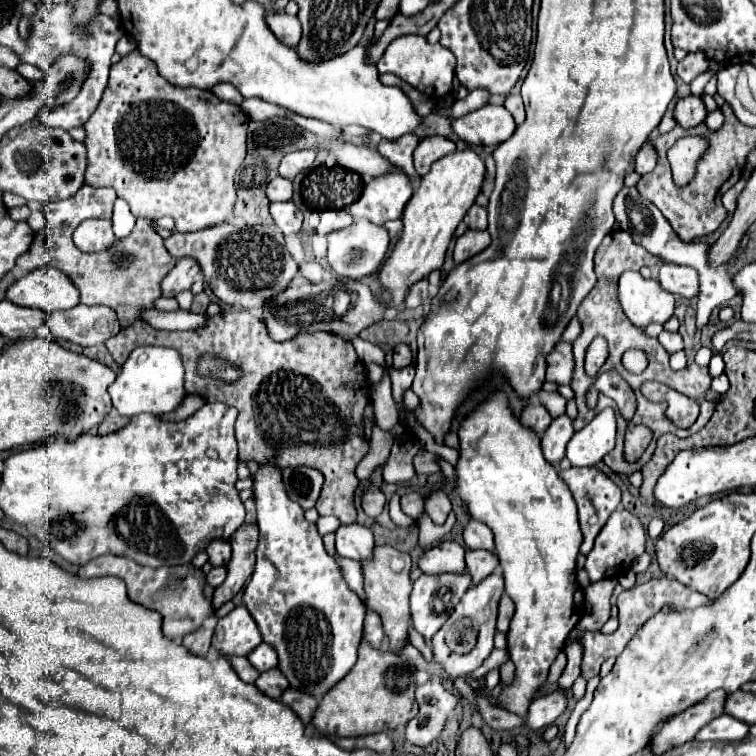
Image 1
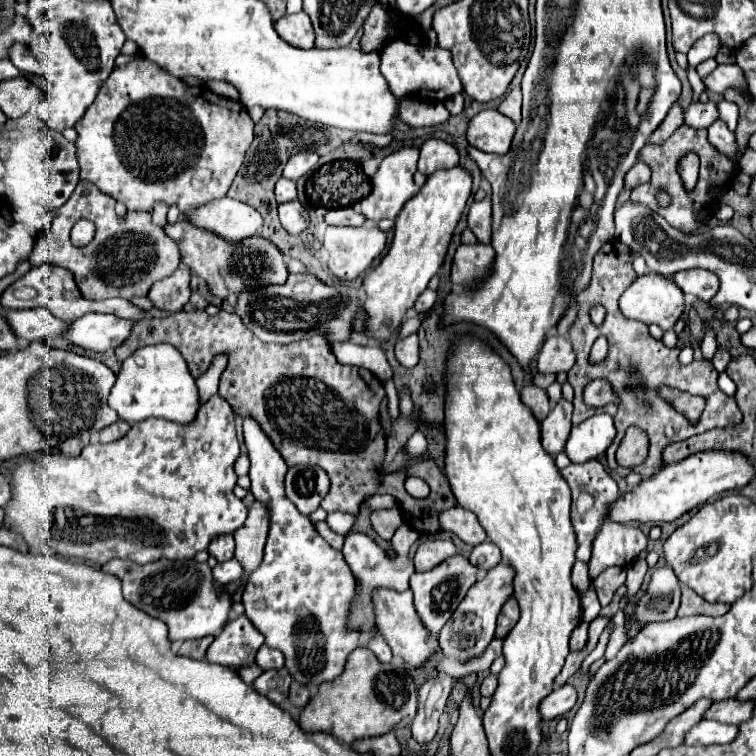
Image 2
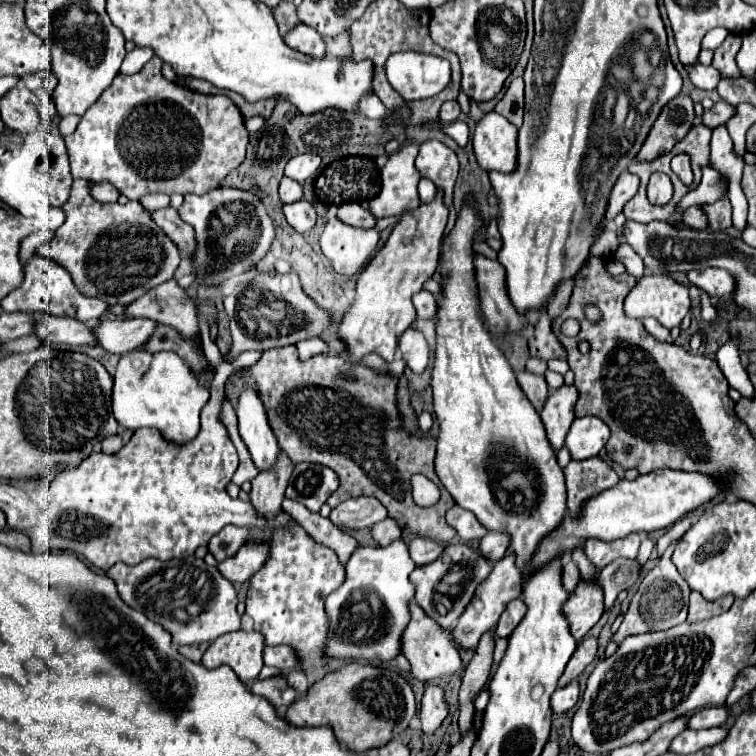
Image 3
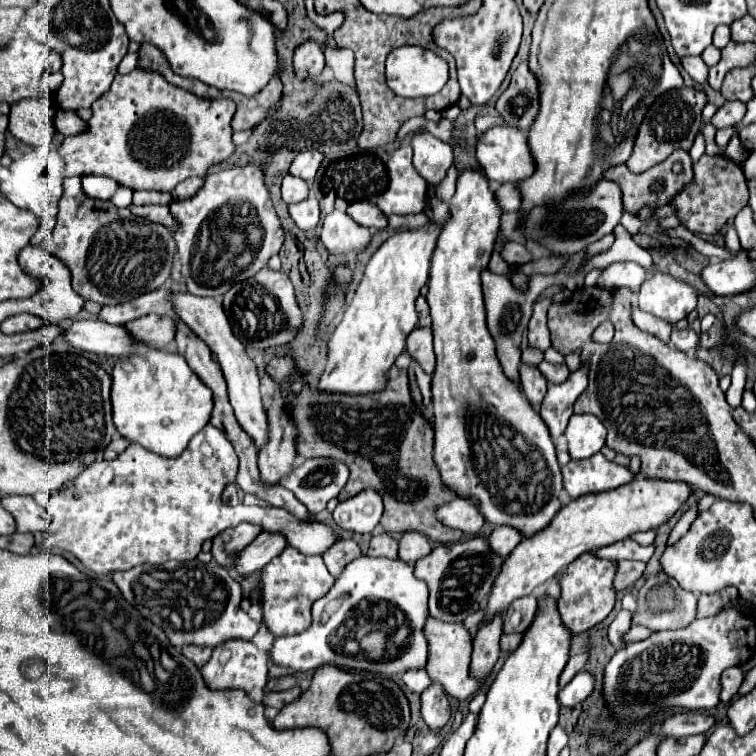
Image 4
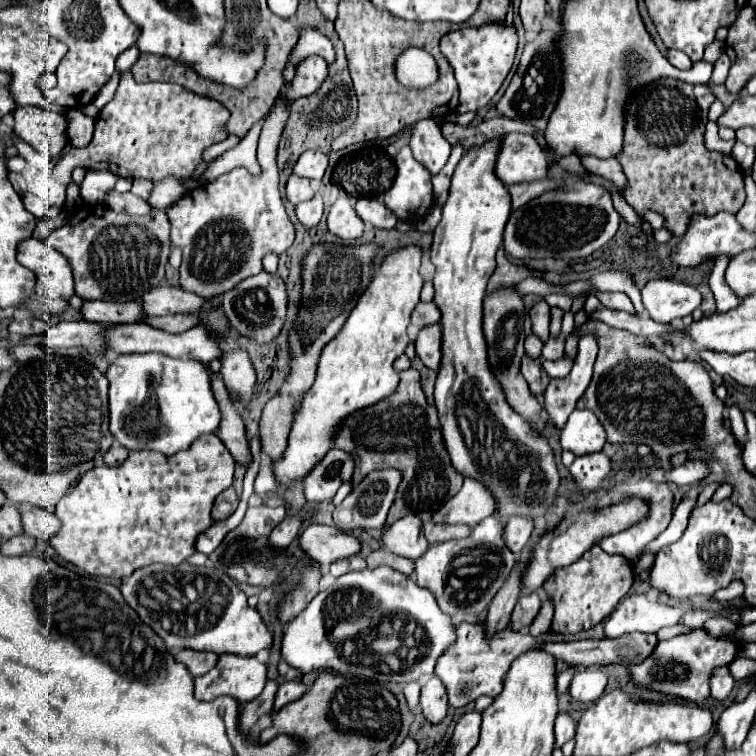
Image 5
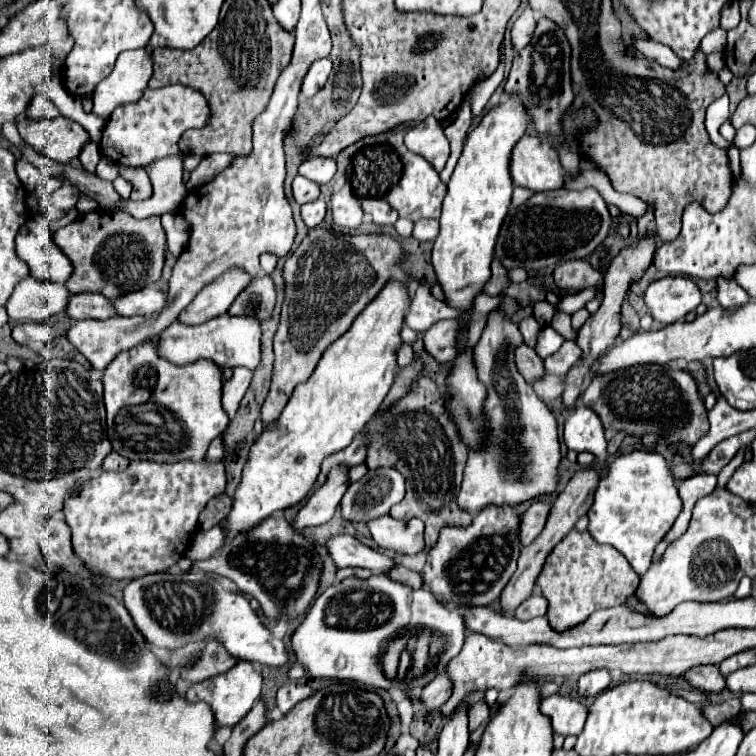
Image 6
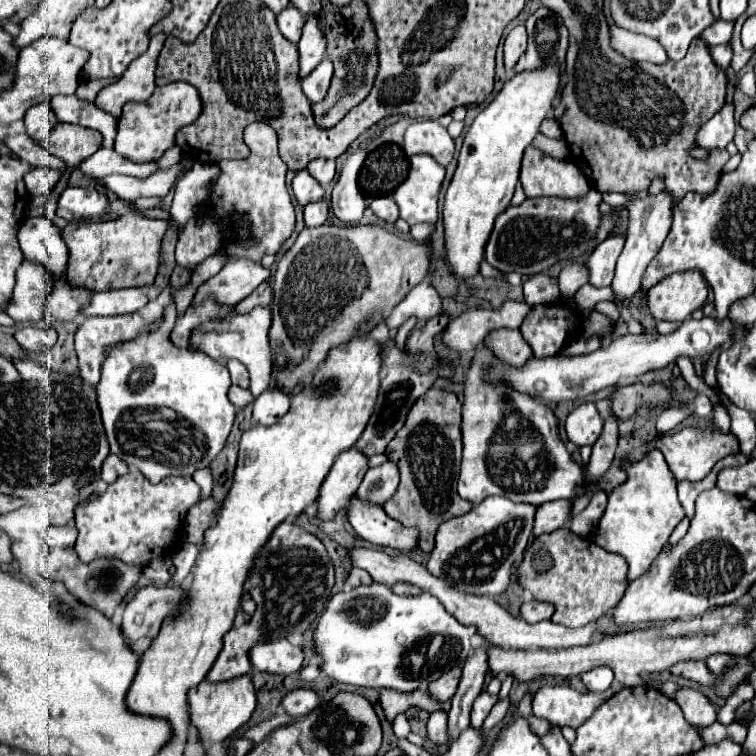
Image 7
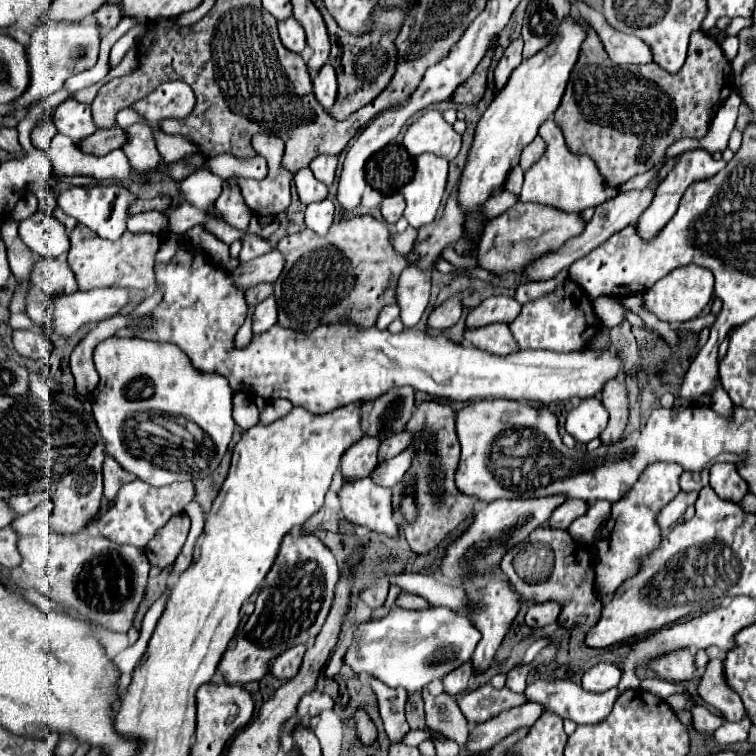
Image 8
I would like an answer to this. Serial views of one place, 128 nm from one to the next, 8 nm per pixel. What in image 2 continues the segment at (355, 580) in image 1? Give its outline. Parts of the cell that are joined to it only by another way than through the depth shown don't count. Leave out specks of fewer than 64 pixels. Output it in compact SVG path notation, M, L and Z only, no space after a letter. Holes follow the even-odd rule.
M378 636L378 638L370 640L368 648L376 654L376 658L380 658L380 662L390 662L390 660L392 660L392 650L388 648L388 644L384 642L384 638L382 638L382 636Z

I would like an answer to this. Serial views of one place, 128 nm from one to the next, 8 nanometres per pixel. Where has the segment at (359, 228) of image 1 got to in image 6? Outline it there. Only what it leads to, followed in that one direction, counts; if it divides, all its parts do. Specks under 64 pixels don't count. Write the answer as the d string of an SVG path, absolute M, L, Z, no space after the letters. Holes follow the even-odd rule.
M346 182L344 188L332 194L332 218L338 226L344 228L358 228L362 224L364 210L360 206L360 198L354 196L352 186Z

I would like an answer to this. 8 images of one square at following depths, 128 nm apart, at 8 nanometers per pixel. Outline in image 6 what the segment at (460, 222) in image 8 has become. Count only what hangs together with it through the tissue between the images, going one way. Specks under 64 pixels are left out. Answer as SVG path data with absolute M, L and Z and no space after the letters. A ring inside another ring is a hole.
M312 228L304 236L296 252L284 262L284 302L280 312L280 324L274 334L274 370L270 392L262 406L264 424L274 422L290 400L296 384L310 378L324 350L338 340L354 322L354 318L378 296L378 292L392 280L392 268L404 260L402 246L388 234L342 234L326 228Z

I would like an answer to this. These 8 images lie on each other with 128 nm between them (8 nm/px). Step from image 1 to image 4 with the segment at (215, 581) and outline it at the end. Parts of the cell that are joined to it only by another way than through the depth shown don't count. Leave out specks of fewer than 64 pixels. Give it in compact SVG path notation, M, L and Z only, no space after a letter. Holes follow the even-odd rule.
M262 532L252 544L248 544L240 556L236 558L234 570L242 576L252 574L254 570L264 568L272 558L282 554L282 550L288 546L286 538L278 532Z

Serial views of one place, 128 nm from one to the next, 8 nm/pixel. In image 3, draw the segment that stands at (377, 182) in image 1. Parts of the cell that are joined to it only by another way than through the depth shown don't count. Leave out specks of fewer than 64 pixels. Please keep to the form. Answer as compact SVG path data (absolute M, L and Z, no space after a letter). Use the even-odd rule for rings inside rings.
M410 142L394 152L380 170L380 192L368 200L368 208L376 218L400 216L404 210L420 206L418 182L422 176L414 166L416 156L418 144Z

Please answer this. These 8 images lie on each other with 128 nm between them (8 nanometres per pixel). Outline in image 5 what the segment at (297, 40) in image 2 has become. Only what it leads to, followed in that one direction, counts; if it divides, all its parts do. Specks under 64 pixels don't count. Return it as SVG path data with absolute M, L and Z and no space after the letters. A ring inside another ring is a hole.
M312 56L298 66L298 74L292 80L292 86L286 92L288 100L296 100L308 94L314 94L328 76L328 64L320 56ZM264 118L256 126L252 126L252 130L232 150L224 152L214 162L210 162L208 168L204 170L204 174L200 176L200 180L212 182L218 176L222 176L222 174L226 174L238 166L244 166L248 170L260 170L258 160L256 160L256 148L258 148L258 134L260 134L262 124L264 124Z

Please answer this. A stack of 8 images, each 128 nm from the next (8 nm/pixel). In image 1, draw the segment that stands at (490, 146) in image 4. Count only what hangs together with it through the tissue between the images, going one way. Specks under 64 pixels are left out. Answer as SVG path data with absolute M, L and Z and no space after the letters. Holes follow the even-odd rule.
M482 106L458 120L452 120L454 132L472 146L498 146L514 134L514 118L504 106Z

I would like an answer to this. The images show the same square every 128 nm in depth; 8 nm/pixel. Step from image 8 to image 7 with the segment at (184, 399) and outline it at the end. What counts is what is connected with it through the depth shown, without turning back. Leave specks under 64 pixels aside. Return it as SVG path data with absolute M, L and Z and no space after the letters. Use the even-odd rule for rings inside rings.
M168 304L164 308L164 322L156 332L140 334L138 338L108 346L102 358L102 378L96 386L98 408L110 442L110 452L122 458L130 468L140 470L152 484L158 484L168 476L192 476L192 472L208 468L224 448L236 416L236 408L228 400L228 368L218 364L214 358L208 358L204 352L176 348L168 338L174 322L176 306ZM156 408L170 408L174 418L158 414Z

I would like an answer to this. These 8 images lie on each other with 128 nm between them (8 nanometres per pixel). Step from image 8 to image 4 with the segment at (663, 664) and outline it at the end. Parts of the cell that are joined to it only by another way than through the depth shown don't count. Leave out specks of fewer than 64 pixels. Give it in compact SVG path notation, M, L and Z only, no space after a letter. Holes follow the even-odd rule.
M738 666L724 670L724 674L720 676L720 686L722 686L722 690L720 690L720 702L728 704L736 696L742 680L744 680L744 672Z

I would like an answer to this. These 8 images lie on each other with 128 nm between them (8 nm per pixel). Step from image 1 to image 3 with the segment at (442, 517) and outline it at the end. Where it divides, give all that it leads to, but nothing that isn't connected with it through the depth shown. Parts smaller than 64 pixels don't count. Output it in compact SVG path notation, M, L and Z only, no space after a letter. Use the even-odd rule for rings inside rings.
M452 506L446 514L446 522L458 532L458 536L464 542L474 542L480 540L488 530L476 520L476 516L460 506Z

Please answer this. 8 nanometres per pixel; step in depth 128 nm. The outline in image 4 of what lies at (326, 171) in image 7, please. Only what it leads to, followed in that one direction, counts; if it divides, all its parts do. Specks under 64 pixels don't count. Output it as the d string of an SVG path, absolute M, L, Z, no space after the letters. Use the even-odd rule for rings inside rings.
M308 150L308 152L300 152L292 166L290 166L290 174L292 176L298 176L298 178L304 178L306 182L312 182L318 168L320 168L320 162L322 162L322 154L316 152L316 150Z

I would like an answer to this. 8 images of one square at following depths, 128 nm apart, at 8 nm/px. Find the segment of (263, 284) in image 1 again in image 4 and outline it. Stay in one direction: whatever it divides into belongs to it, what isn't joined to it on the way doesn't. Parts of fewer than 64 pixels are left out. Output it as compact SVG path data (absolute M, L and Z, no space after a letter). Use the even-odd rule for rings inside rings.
M130 204L128 210L140 218L146 218L146 220L152 220L152 222L158 222L158 224L164 224L168 228L174 226L172 222L172 214L168 210L168 206L154 206L154 204L148 204L148 206L136 206L136 204Z

